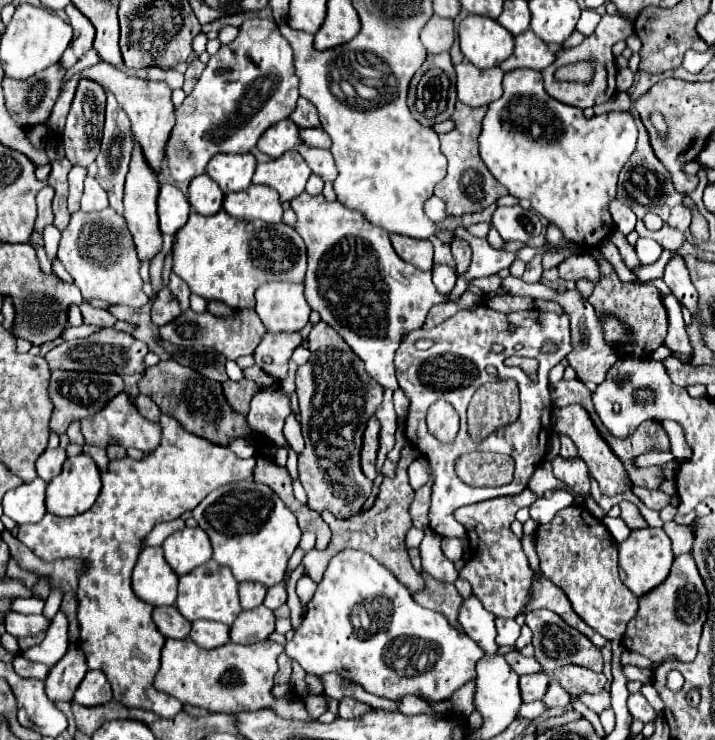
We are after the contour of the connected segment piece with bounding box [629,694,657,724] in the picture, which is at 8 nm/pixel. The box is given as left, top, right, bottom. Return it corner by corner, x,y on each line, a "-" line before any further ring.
637,694
637,700
633,700
633,708
629,708
629,712
631,712
631,716
633,718
637,718
637,720
641,720
641,722
653,722
655,720
655,710
651,708
651,704
645,700
645,696
643,694

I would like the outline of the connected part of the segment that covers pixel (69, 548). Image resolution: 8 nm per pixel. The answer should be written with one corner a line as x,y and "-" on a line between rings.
163,414
159,424
161,424
161,442
153,452
143,454
141,460
133,460
133,458
109,460
107,472
101,476
103,478
101,494
87,512
73,518
59,518
55,514
45,514
41,522
19,526
19,540
45,562
53,562
57,558
79,558
85,562
85,570
81,572
79,586
77,586
77,602
79,602
77,616
81,628
79,646
85,652
89,668
91,670
97,668
105,672
113,688
113,698
117,702
155,712
161,718
173,718
177,712
181,712
183,704
177,698
165,692
157,692
153,688
153,678
159,670
161,648
167,638
157,630
151,618
153,606
149,606
147,602
135,596
131,588
131,572
139,552
145,548
143,540
147,538
147,534
153,530
155,524
175,520
183,512
193,510
215,488
251,476
255,458
241,460
229,448
211,444
207,440
201,440
199,436
185,432
181,424
177,424
177,420
173,420
173,416
169,414

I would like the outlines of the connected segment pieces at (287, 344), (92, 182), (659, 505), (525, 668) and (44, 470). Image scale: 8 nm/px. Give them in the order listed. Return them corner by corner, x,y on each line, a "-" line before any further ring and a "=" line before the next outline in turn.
267,332
257,346
255,362
273,378
283,380
287,376
287,366
293,350
303,342
299,332
=
87,176
80,209
84,212
95,212
103,210
103,208
107,208
108,206
107,192
99,186
99,182
93,176
=
633,486
631,488
631,492
647,506
647,508
653,508
653,510
663,510
667,504
669,504
669,496
667,494
663,494
661,490
645,490
645,488
637,488
637,486
=
507,652
505,660
509,662
509,666
513,666
519,676
541,672
541,664
535,658
525,658
521,652
=
47,448
39,460
37,460
37,476
43,478
45,482
51,482
59,472
61,472
61,466
65,462
65,450
63,448

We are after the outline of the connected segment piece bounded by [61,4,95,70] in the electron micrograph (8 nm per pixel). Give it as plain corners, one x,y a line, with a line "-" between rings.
73,4
65,8
65,14
69,18
69,24
73,26
73,40
69,48
65,50
65,56
61,58
61,64
69,70
87,50
91,50
93,40
95,40
95,28
89,22
87,16
83,16

